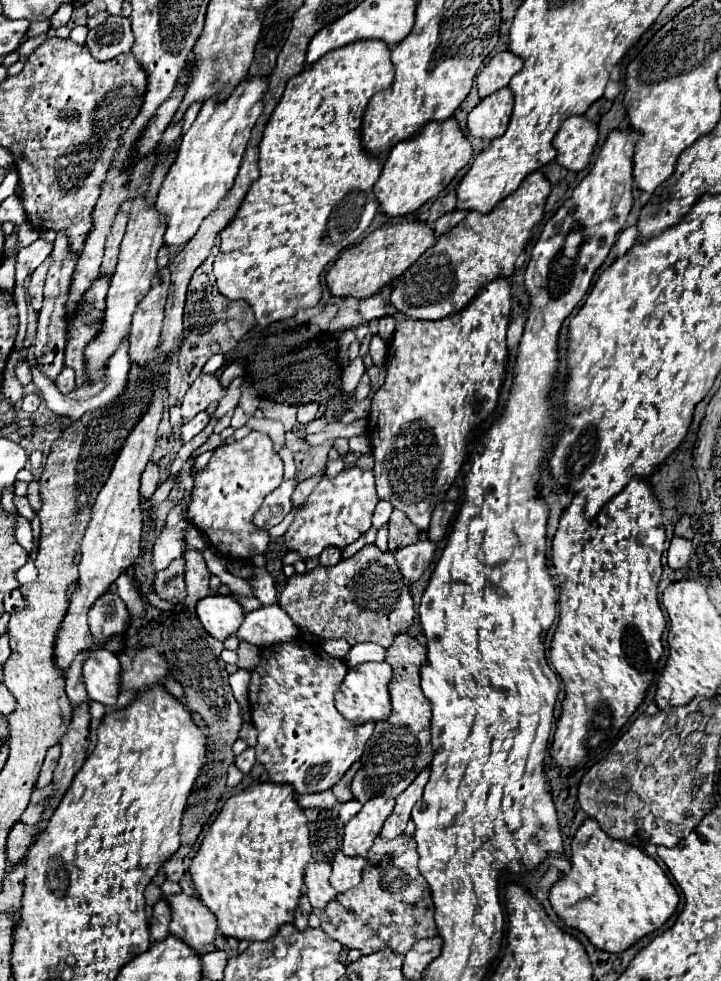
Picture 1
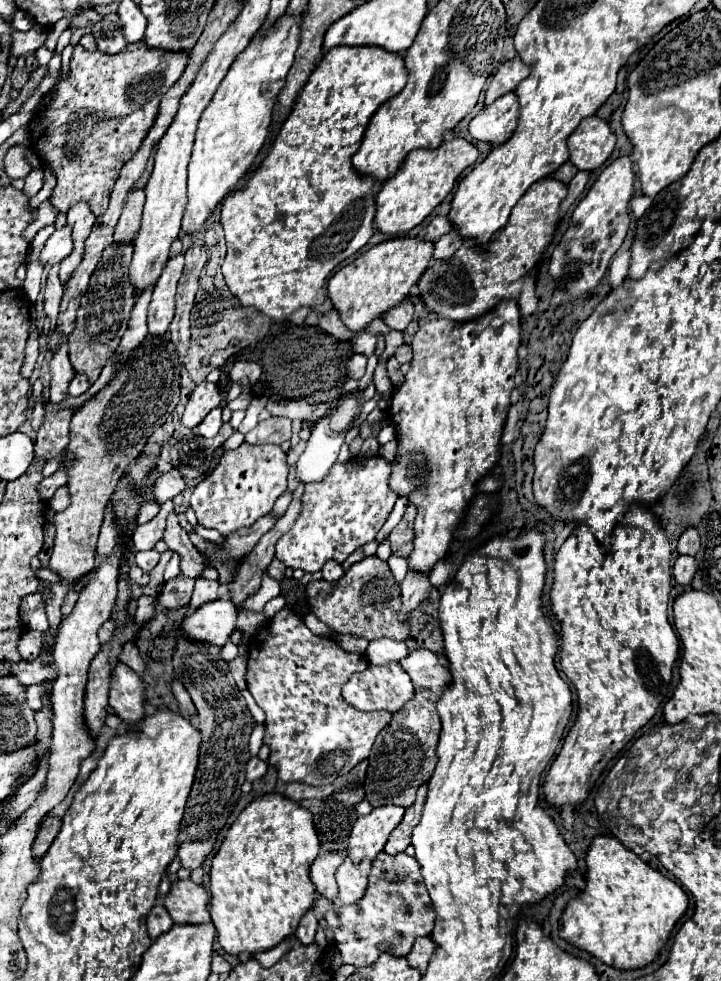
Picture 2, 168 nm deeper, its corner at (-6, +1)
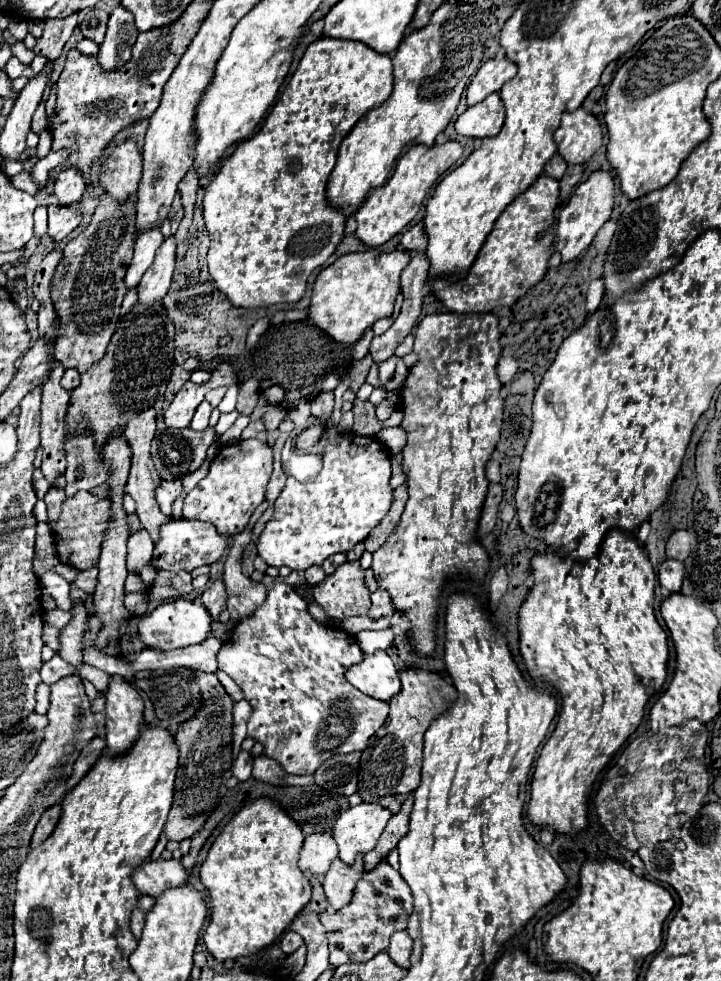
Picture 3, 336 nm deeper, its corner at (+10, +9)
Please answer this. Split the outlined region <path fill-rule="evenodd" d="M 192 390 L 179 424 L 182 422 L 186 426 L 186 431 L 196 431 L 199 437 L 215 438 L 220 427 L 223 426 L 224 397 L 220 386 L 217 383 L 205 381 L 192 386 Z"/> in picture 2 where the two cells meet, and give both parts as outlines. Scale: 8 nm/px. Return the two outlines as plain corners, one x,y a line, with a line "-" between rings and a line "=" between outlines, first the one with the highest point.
201,382
192,386
192,390
184,415
179,420
179,424
182,422
186,426
186,431
196,429
211,410
224,404
224,397
217,383
=
217,406
206,415
206,418
202,420
201,424
198,425
194,431
199,434
199,437
206,439
215,438
218,434
220,427
223,426
222,420
223,406

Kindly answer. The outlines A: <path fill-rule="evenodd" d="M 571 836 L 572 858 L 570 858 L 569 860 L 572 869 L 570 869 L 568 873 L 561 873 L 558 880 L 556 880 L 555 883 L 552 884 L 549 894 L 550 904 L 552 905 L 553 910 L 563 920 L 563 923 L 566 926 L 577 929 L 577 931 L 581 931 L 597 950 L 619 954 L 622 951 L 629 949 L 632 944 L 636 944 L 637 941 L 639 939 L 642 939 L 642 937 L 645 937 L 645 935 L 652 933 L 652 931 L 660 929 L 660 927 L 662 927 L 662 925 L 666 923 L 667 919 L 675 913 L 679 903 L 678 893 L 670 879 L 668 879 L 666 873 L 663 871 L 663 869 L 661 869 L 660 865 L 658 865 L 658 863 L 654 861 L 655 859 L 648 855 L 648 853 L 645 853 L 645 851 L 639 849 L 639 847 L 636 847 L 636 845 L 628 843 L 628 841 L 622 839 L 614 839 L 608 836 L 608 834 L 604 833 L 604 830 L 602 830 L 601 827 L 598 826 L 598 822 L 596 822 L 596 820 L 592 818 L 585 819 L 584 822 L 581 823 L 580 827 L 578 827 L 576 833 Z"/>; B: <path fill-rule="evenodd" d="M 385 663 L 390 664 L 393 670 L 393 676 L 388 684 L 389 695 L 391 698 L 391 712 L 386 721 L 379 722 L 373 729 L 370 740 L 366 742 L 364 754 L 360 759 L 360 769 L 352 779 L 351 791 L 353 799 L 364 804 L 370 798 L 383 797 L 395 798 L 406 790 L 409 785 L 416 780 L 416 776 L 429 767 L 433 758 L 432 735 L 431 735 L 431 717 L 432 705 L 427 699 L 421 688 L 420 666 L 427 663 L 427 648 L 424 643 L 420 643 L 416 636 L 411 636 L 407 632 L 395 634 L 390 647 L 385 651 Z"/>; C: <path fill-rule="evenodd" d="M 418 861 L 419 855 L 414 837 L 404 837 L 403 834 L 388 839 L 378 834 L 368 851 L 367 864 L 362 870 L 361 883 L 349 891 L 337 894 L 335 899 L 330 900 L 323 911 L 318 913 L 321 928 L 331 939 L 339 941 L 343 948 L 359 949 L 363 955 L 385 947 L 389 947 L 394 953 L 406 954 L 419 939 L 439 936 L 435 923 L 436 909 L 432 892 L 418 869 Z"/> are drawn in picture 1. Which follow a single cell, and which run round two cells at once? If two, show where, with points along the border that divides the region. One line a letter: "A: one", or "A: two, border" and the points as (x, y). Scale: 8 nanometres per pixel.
A: one
B: one
C: one

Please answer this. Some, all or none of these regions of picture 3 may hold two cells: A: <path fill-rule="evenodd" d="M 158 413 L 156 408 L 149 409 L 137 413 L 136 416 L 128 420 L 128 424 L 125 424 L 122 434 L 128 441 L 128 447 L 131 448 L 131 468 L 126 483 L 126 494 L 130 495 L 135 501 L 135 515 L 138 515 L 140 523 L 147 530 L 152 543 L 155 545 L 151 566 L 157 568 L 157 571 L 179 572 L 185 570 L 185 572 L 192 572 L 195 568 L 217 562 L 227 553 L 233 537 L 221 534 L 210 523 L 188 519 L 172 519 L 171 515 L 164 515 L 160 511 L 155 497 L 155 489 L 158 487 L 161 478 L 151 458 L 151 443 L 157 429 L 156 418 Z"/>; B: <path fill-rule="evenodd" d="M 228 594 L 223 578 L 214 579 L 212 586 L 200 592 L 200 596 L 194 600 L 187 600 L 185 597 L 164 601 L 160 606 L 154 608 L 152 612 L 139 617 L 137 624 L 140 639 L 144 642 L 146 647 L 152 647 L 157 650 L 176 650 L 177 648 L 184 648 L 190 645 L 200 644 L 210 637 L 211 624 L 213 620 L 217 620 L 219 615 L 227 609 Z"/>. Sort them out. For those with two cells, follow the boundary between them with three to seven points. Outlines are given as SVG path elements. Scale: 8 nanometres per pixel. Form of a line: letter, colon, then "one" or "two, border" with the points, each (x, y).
A: two, border (171, 519), (159, 527), (159, 539), (155, 545)
B: two, border (199, 598), (205, 609), (213, 619)

